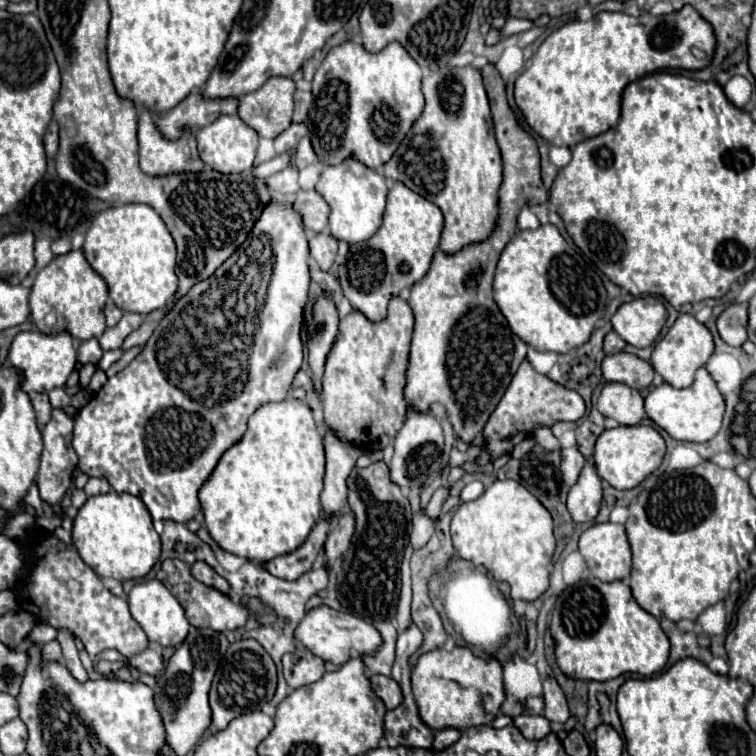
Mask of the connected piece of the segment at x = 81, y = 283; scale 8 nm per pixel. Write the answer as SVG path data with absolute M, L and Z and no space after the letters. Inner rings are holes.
M72 250L64 256L56 256L36 276L30 294L32 320L42 334L68 332L78 342L100 338L106 330L106 322L104 322L106 300L108 300L106 282L92 270L92 266L86 262L80 250ZM50 312L54 312L54 322L50 322Z

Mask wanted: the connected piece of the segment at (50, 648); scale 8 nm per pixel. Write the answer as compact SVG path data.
M58 640L48 642L48 644L42 648L42 658L44 658L44 662L62 660L62 656L56 656L56 652L60 652L60 644L58 644Z

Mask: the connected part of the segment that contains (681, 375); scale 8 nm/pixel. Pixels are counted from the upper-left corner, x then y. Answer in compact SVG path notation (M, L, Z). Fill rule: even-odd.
M680 314L678 320L668 328L668 332L656 342L654 352L650 356L650 364L664 378L666 384L674 388L688 388L694 382L694 372L708 362L712 352L714 352L714 342L708 328L696 322L692 314Z

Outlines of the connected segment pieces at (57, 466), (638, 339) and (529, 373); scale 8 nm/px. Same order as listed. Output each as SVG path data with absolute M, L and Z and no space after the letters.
M54 408L50 422L42 430L44 450L42 450L42 456L40 456L40 470L38 470L36 482L38 482L38 488L40 488L40 498L46 500L58 516L64 516L62 508L60 508L60 500L64 498L68 486L72 484L72 474L74 474L74 468L78 466L78 456L72 448L72 426L74 426L74 416L70 416L62 408Z
M654 296L634 298L624 302L612 316L612 326L622 340L636 348L646 348L654 344L660 330L666 324L666 308Z
M524 360L516 376L512 378L512 384L508 386L508 390L504 392L502 400L498 402L496 410L484 426L484 450L492 456L492 460L498 460L502 456L508 456L524 436L530 436L534 432L534 428L552 426L560 420L580 420L584 416L584 410L584 400L578 392L564 388L562 384L536 372L532 364Z

